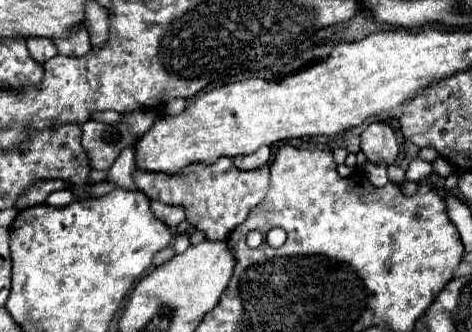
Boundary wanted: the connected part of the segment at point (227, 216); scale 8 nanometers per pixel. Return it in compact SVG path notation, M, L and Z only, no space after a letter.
M222 156L212 164L194 162L180 174L146 172L142 168L134 168L132 178L150 200L184 206L188 222L202 230L208 240L226 240L230 232L248 216L248 212L264 198L270 184L270 170L268 164L256 170L238 170L230 158Z

